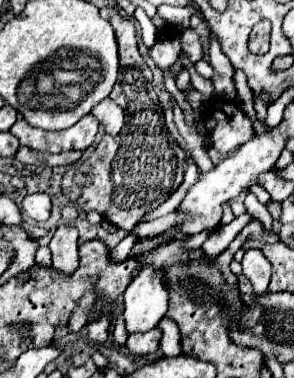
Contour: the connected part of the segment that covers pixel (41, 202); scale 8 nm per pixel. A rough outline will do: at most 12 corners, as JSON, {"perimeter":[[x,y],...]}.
{"perimeter":[[46,193],[26,195],[22,211],[34,221],[50,217]]}

